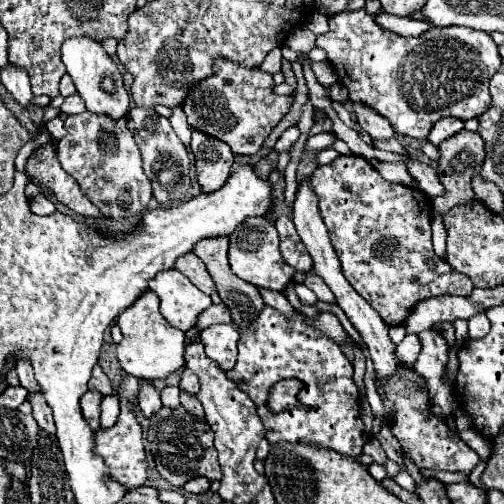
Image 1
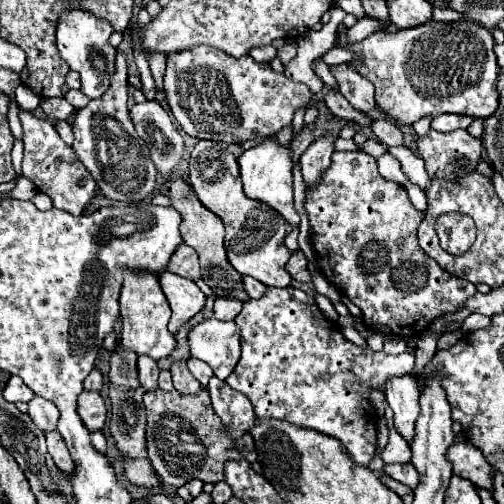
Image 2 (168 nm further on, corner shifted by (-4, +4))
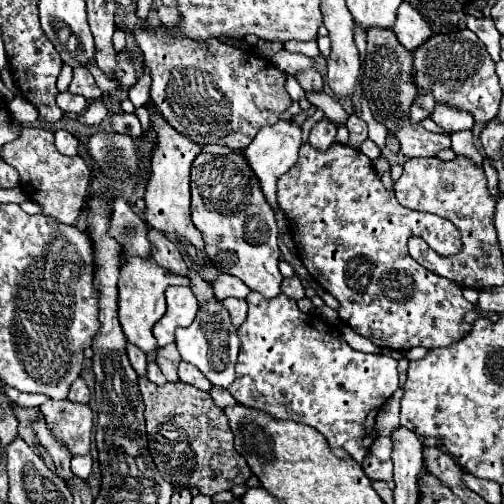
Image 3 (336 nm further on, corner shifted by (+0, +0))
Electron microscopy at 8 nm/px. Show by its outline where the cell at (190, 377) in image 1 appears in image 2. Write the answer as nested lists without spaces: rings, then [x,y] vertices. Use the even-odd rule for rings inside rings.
[[[190,358],[190,360],[188,360],[188,370],[192,372],[192,376],[194,376],[202,386],[206,386],[208,380],[212,378],[212,368],[210,368],[208,364],[196,360],[196,358]]]

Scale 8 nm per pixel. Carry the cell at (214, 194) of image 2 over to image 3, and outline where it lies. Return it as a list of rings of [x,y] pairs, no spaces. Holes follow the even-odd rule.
[[[200,154],[192,164],[190,192],[192,224],[204,236],[204,248],[210,262],[220,272],[240,278],[250,290],[260,292],[262,296],[278,296],[282,276],[278,270],[280,250],[276,242],[276,220],[272,208],[264,200],[264,194],[260,192],[256,174],[248,168],[248,162],[244,160],[244,154]]]

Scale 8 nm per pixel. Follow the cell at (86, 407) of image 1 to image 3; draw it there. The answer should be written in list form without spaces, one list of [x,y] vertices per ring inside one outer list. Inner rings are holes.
[[[48,400],[40,406],[40,412],[48,424],[48,430],[58,442],[68,448],[70,456],[90,452],[94,414],[88,404],[76,404],[70,400]]]

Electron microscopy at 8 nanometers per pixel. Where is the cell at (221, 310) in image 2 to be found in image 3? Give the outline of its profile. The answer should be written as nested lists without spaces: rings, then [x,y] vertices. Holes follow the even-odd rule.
[[[226,298],[224,302],[224,308],[230,312],[230,318],[232,318],[232,324],[238,328],[244,320],[246,320],[246,300],[238,300],[238,298]]]

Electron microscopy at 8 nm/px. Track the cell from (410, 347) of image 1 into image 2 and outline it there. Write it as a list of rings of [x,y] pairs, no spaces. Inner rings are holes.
[[[292,286],[267,287],[264,298],[244,302],[244,308],[234,322],[240,328],[242,356],[234,372],[226,378],[226,382],[234,390],[248,396],[256,416],[286,420],[294,426],[312,428],[316,432],[332,436],[340,440],[342,448],[346,448],[346,452],[352,456],[356,464],[368,466],[376,448],[376,424],[378,424],[378,414],[368,400],[368,390],[384,386],[386,378],[390,376],[412,372],[416,354],[408,350],[398,356],[388,356],[384,352],[374,354],[370,348],[354,346],[344,336],[336,336],[338,332],[332,330],[334,324],[328,322],[324,314],[320,314],[314,296]]]

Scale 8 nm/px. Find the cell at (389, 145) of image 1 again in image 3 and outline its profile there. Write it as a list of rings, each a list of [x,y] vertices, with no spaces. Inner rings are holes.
[[[314,68],[298,72],[298,74],[296,74],[296,80],[298,80],[300,86],[302,86],[304,90],[308,90],[308,92],[310,92],[310,90],[322,90],[322,86],[324,86],[320,72],[316,72]]]

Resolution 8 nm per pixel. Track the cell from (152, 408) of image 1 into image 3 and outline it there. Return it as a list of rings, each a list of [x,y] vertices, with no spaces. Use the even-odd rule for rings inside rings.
[[[126,344],[126,354],[128,354],[128,360],[130,360],[132,368],[140,376],[146,376],[146,354],[140,352],[140,348],[136,348],[134,344]]]

